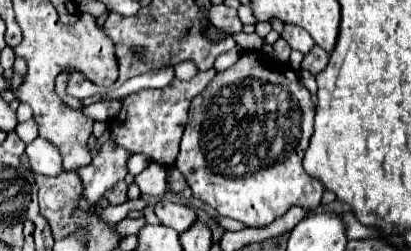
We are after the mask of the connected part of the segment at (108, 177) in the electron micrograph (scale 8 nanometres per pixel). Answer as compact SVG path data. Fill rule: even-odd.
M105 142L101 152L93 158L93 162L77 170L83 182L83 198L91 206L89 214L97 214L99 212L97 202L103 200L103 194L127 176L125 168L127 158L129 158L127 150L121 150L121 146Z

